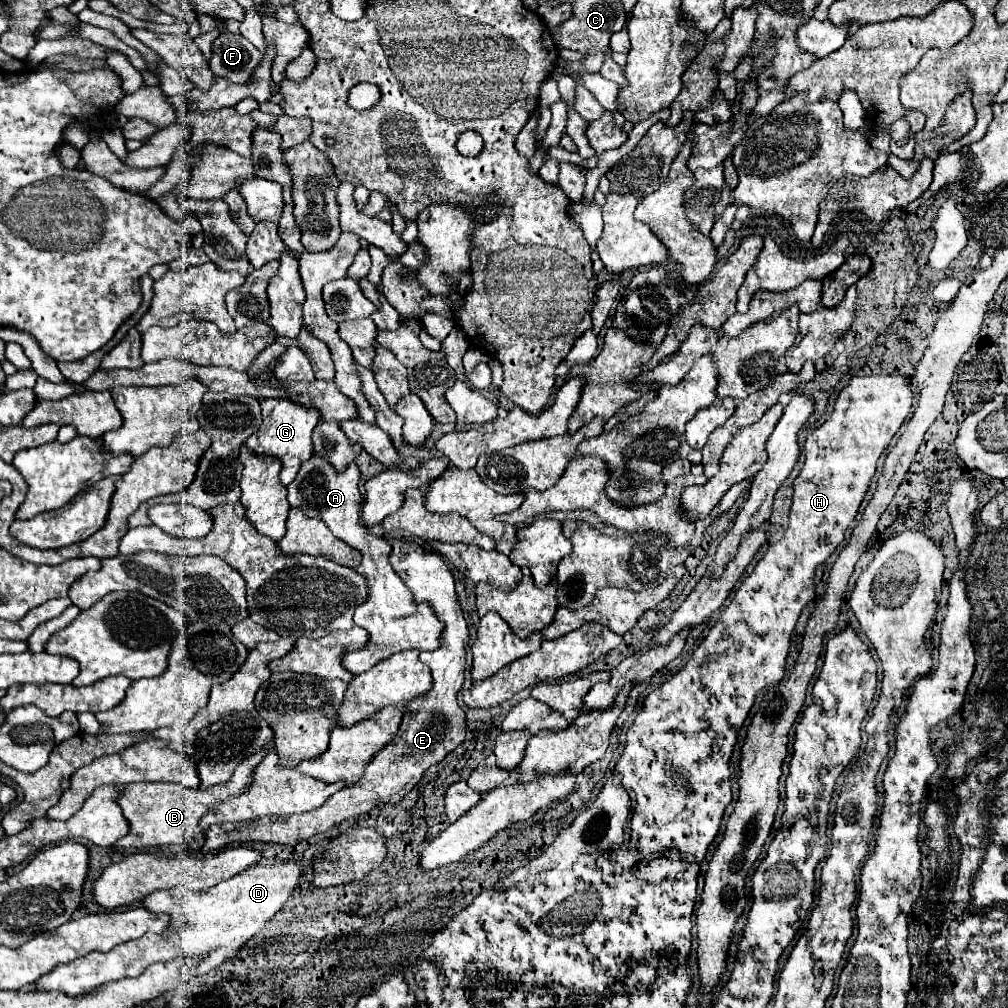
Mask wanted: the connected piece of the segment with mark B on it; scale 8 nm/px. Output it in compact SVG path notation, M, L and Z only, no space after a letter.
M266 752L252 754L252 758L244 760L232 774L232 778L224 784L210 786L208 790L188 790L180 784L170 782L140 782L140 784L126 784L120 790L120 796L116 798L118 806L122 808L124 818L130 826L130 836L138 838L136 848L148 848L148 846L182 846L184 852L198 852L204 844L204 834L198 826L200 816L204 816L204 810L216 802L224 802L232 796L240 796L252 782L250 774L258 766Z

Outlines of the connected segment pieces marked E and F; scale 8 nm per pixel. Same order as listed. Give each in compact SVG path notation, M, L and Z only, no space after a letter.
M390 540L392 552L390 552L390 564L396 570L396 574L402 578L402 582L410 588L414 602L428 602L436 616L444 622L444 630L440 636L440 648L432 652L422 652L420 660L430 666L432 672L432 688L428 694L422 694L406 704L406 712L400 724L400 730L396 732L394 740L388 742L368 764L362 774L362 784L346 786L340 792L336 792L332 798L328 798L320 808L302 812L302 814L290 814L290 816L266 816L260 822L260 839L255 836L255 841L276 844L290 844L296 846L302 840L308 840L310 836L318 832L326 832L332 826L337 827L340 822L360 816L364 812L370 812L372 808L380 804L394 804L394 806L382 806L382 808L396 808L396 802L400 802L406 794L416 788L416 784L426 776L428 768L434 764L440 764L446 756L460 756L466 748L466 766L462 766L462 778L466 780L472 768L476 768L486 756L490 756L494 750L494 740L500 734L500 724L506 718L506 712L510 710L512 702L500 704L488 710L478 710L474 716L474 722L468 720L472 716L466 716L464 722L464 710L458 706L458 692L464 684L464 670L466 670L466 644L470 640L466 620L462 616L462 608L454 590L454 578L448 570L446 562L434 554L432 550L426 550L414 542L404 540Z
M224 32L212 44L210 66L216 76L228 78L230 82L242 84L250 78L252 70L260 62L260 52L244 36Z

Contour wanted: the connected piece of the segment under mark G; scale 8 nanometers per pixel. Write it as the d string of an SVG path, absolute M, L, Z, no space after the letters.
M262 398L262 426L254 436L246 440L246 446L254 454L270 454L282 462L280 470L280 480L284 486L288 486L300 468L304 460L312 456L312 430L320 420L320 414L316 408L304 408L304 406L294 406L292 400L286 398Z

